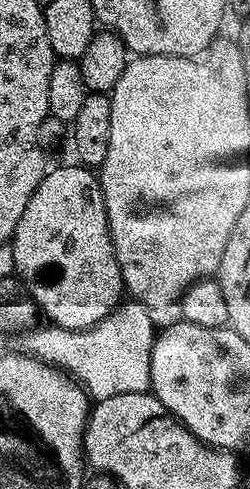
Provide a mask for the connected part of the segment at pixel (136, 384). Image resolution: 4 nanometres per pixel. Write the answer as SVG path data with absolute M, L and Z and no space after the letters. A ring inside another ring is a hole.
M123 301L110 315L106 315L97 325L84 331L70 331L54 325L48 326L48 331L36 330L30 336L32 337L31 344L25 347L25 351L26 354L40 359L42 363L57 367L66 375L71 376L92 400L117 397L117 393L141 393L151 386L151 354L157 334L157 326L155 327L154 321L151 320L151 315L152 312L142 303Z

